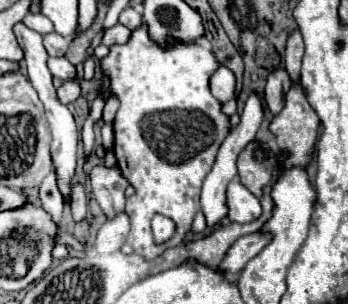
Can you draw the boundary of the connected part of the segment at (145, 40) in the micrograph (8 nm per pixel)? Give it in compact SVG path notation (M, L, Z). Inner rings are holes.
M142 23L136 27L124 45L112 45L110 53L100 59L102 75L110 79L108 91L120 99L120 109L116 113L116 127L114 127L114 153L118 159L118 169L136 189L132 197L126 199L126 213L132 223L132 231L128 235L128 243L134 247L136 253L144 255L146 259L158 257L164 249L180 245L184 235L192 227L194 213L200 209L200 187L204 177L208 175L210 167L214 165L216 151L224 137L230 131L228 117L222 115L220 103L208 89L210 75L218 69L218 61L212 51L200 47L198 43L182 43L182 41L168 41L168 47L160 47L156 41L150 39L148 27ZM160 213L172 217L176 231L166 243L154 243L150 221Z

